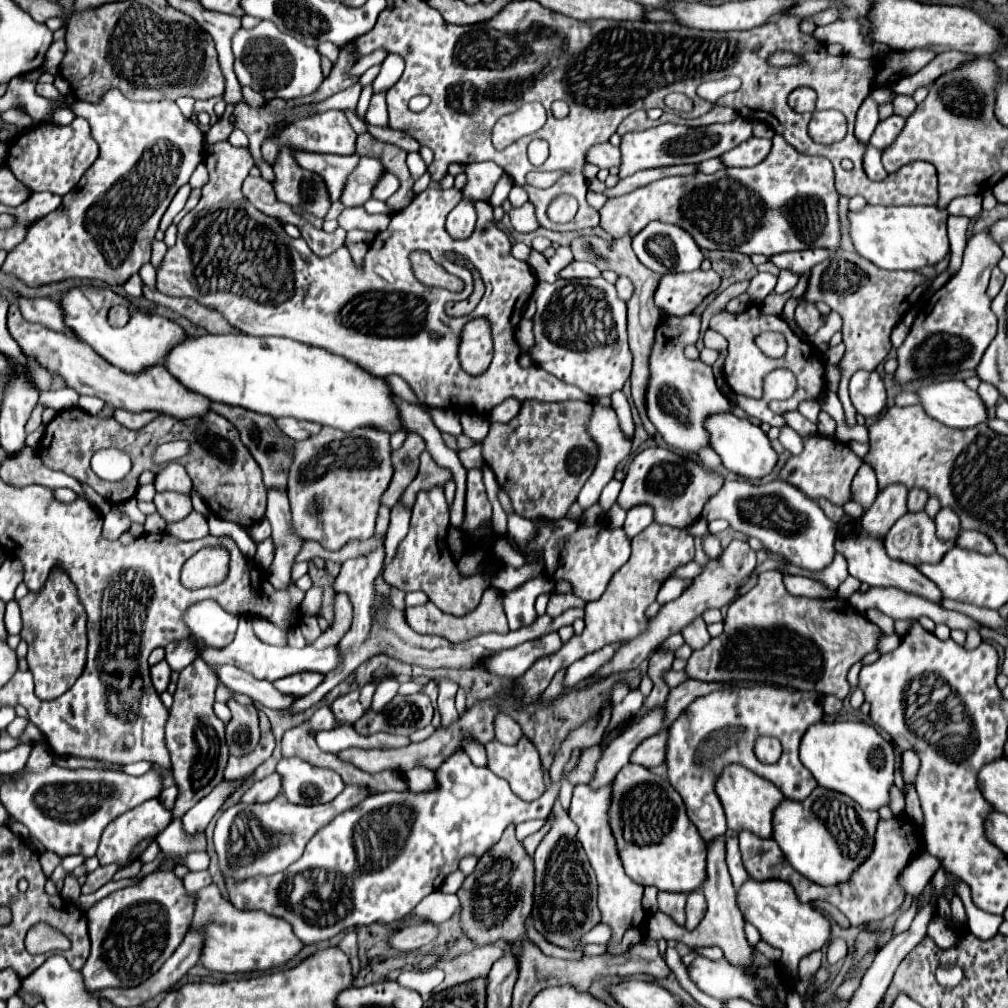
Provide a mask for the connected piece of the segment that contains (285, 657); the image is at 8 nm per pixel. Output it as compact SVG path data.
M239 619L239 631L237 637L231 645L223 647L223 649L215 649L215 647L205 647L203 651L203 659L207 663L213 665L235 665L247 673L251 673L257 679L267 679L267 681L277 681L281 677L299 673L299 671L317 671L317 673L331 673L335 667L339 667L343 663L343 651L341 647L327 647L327 649L315 649L315 647L303 647L303 649L293 649L293 647L273 647L263 643L251 627L253 619Z

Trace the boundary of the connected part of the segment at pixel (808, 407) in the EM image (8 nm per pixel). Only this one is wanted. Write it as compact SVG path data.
M803 401L803 403L799 405L799 413L801 413L803 417L807 417L811 423L817 423L819 411L821 411L821 407L819 407L819 403L815 403L815 401Z

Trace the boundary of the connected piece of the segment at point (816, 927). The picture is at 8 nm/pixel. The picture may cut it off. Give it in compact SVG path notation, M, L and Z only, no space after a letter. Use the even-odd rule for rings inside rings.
M749 879L737 893L737 905L739 905L745 921L753 923L759 929L763 941L767 941L769 945L783 951L781 969L783 969L785 981L789 981L789 983L797 983L799 961L803 957L811 955L813 951L823 949L831 939L829 917L825 913L817 911L811 903L799 901L793 887L785 881L771 879L771 881L755 883L753 879Z

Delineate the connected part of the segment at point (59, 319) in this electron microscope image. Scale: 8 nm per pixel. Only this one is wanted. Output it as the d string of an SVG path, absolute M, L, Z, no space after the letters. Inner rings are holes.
M19 297L19 309L27 321L43 323L45 327L51 327L53 331L65 331L65 335L71 335L73 339L79 339L63 319L63 307L59 303L53 303L47 297L41 299L27 299Z

